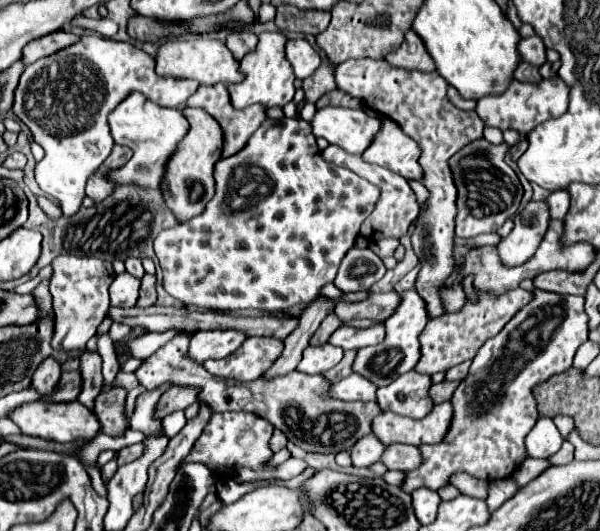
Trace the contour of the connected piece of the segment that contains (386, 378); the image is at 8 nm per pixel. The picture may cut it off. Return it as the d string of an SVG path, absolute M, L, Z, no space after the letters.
M400 291L400 305L396 307L396 313L386 319L386 339L378 347L364 347L358 351L354 361L354 371L370 379L374 385L384 387L390 385L398 375L414 369L414 365L420 359L420 343L418 335L428 323L428 311L424 309L424 299L414 291Z

